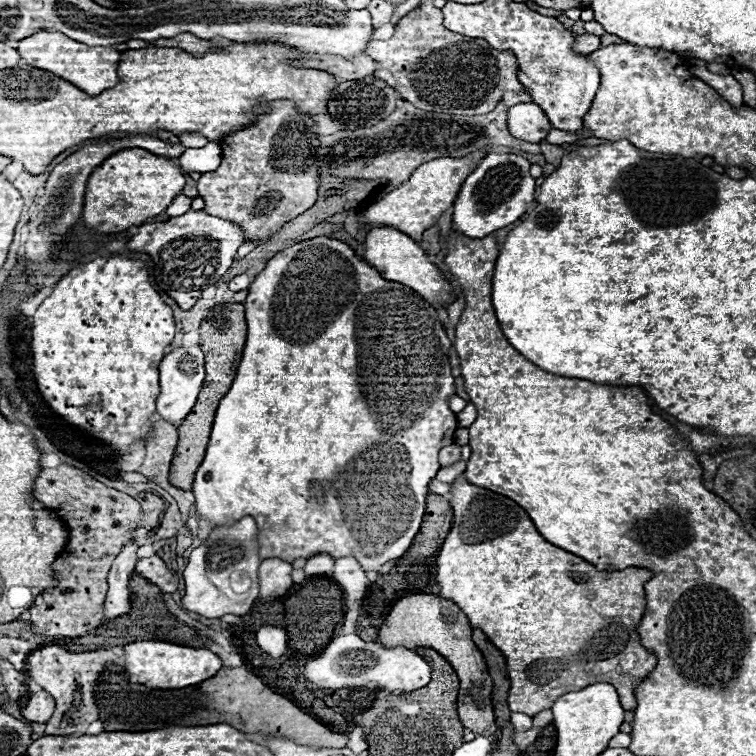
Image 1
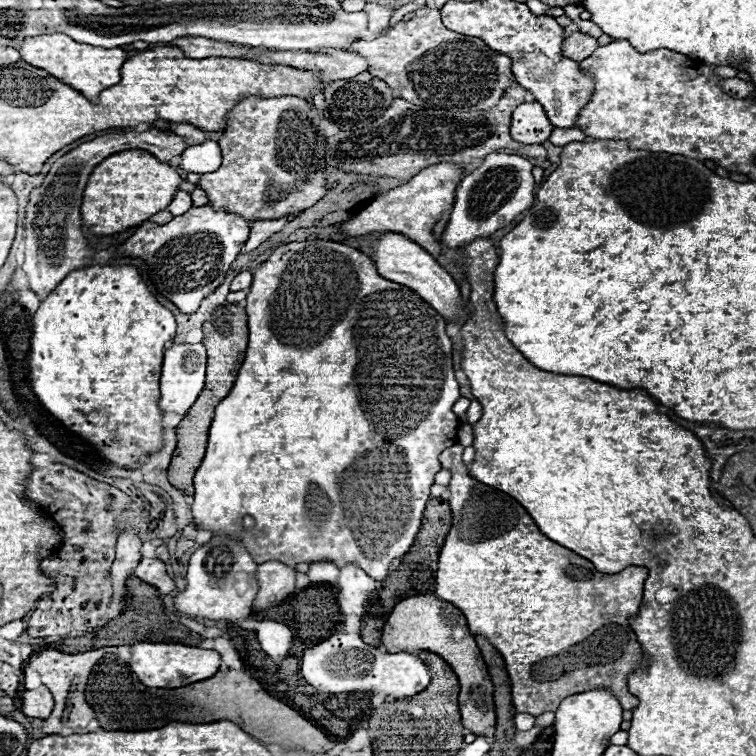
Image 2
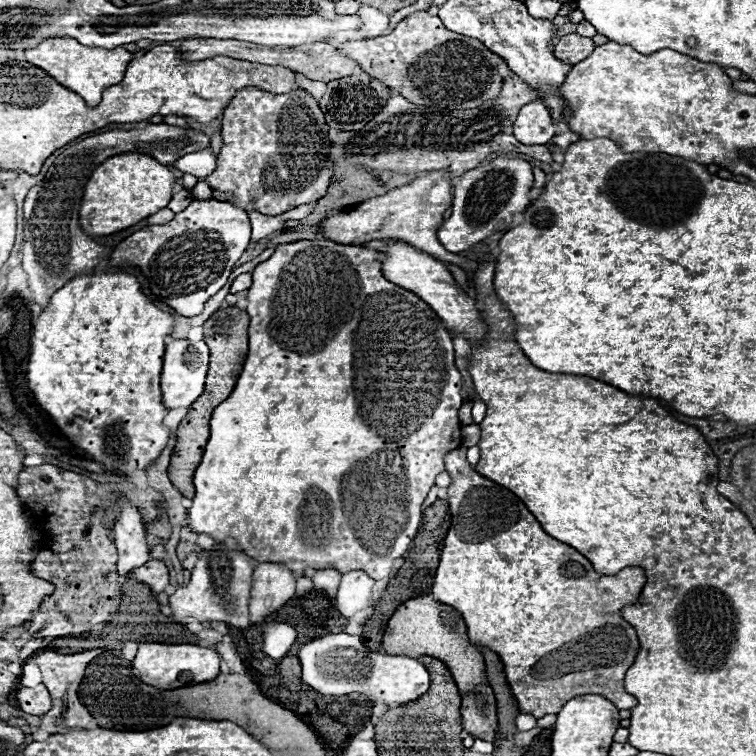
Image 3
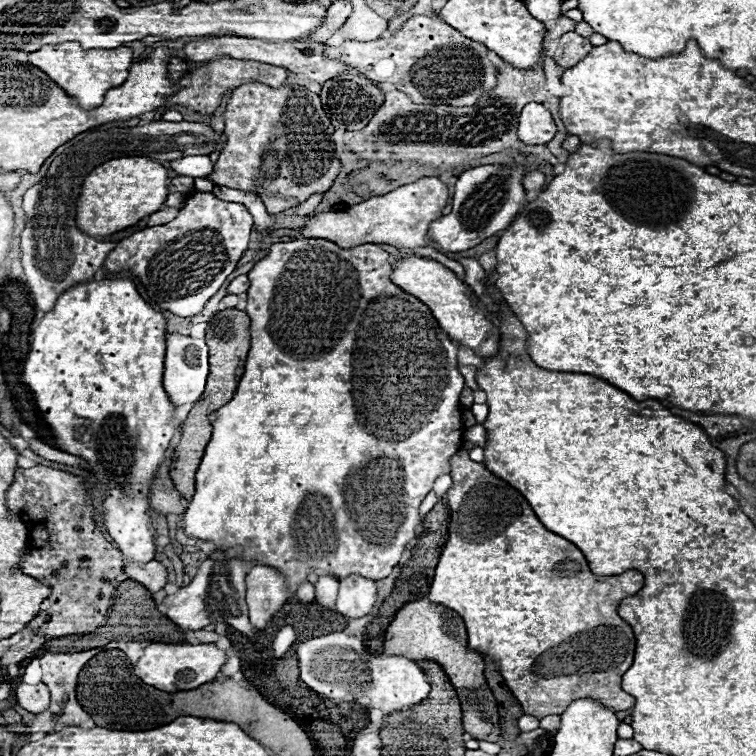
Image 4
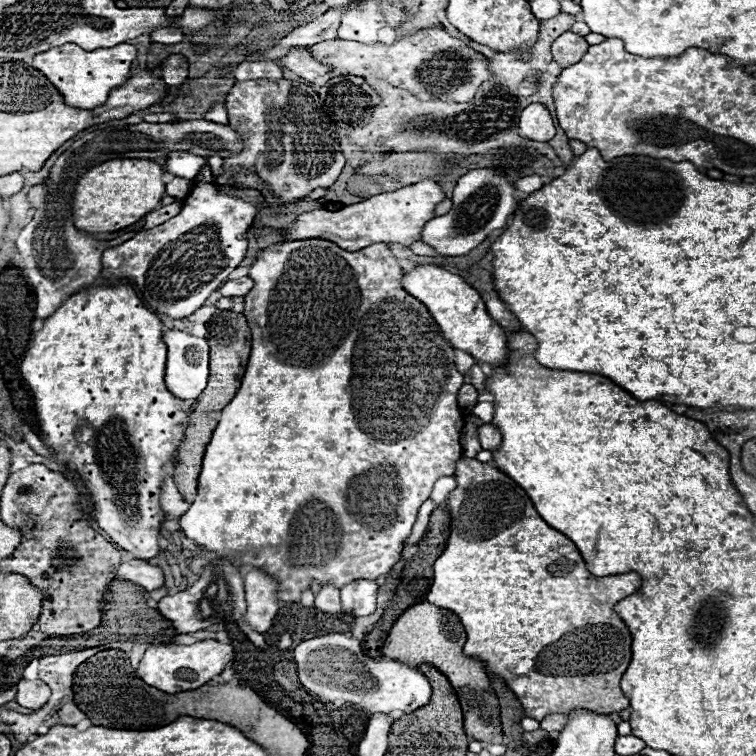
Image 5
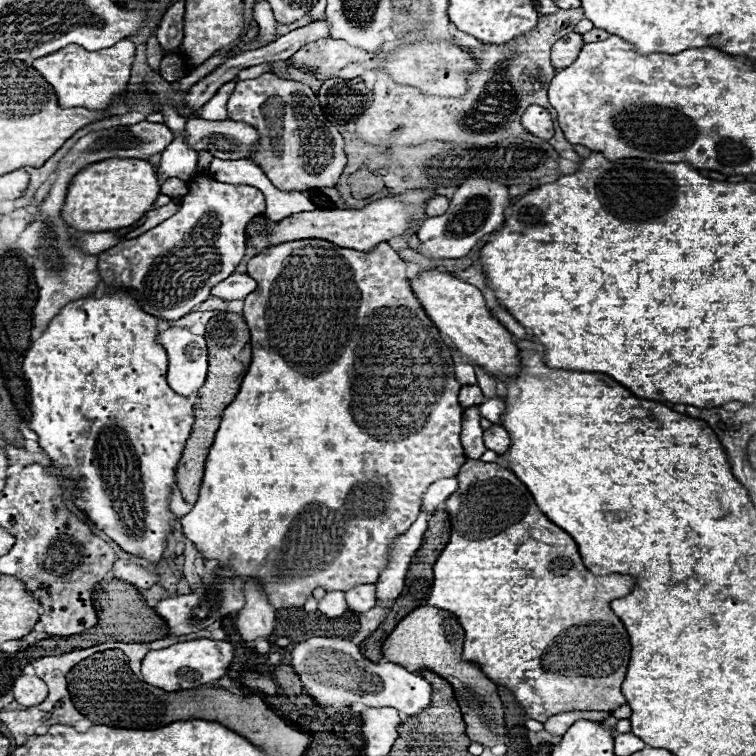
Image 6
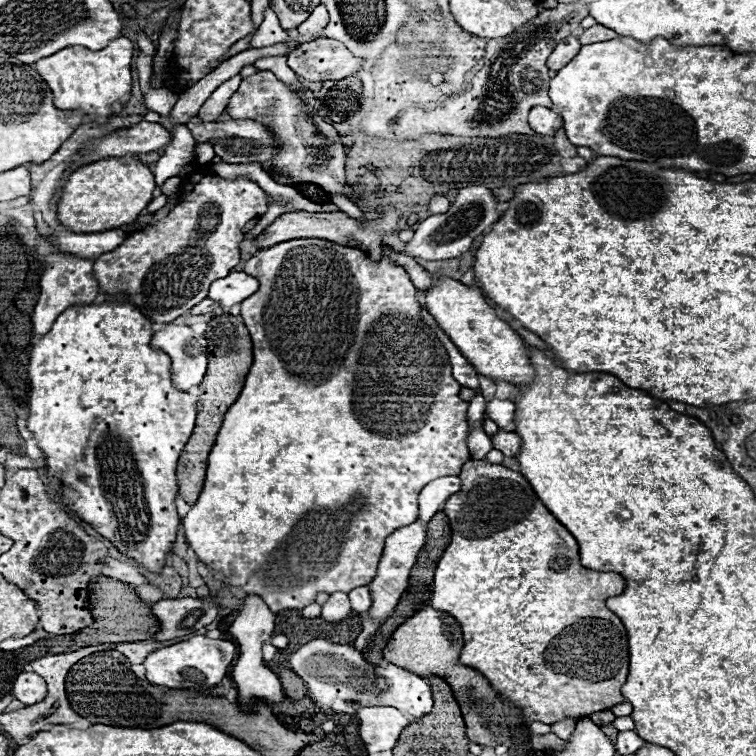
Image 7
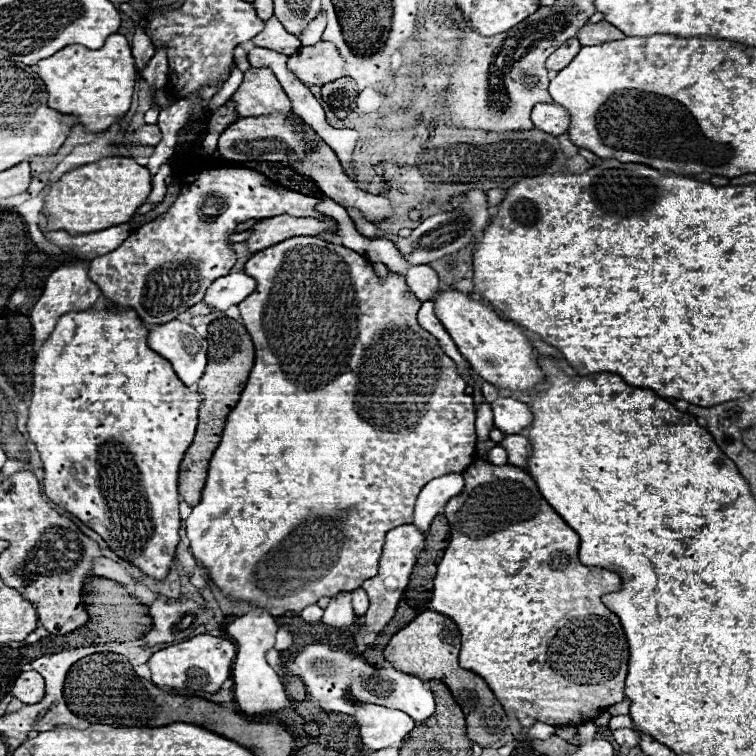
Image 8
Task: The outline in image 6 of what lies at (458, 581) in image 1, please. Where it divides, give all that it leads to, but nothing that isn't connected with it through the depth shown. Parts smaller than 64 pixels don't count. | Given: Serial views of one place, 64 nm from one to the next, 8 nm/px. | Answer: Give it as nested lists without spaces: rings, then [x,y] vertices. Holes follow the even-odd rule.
[[[466,460],[456,478],[460,482],[460,488],[446,500],[446,510],[448,510],[450,522],[452,522],[452,536],[450,536],[448,546],[440,554],[438,562],[434,564],[434,582],[432,582],[428,604],[442,608],[442,610],[448,610],[460,620],[460,624],[466,632],[462,660],[474,662],[494,684],[504,686],[516,698],[516,702],[526,710],[528,718],[538,718],[538,722],[546,722],[550,716],[560,714],[560,712],[586,712],[586,710],[612,712],[618,706],[626,704],[626,698],[620,692],[620,684],[624,682],[628,662],[630,662],[630,642],[628,642],[628,634],[626,634],[624,624],[610,610],[610,602],[630,594],[630,590],[634,586],[634,578],[624,576],[624,574],[596,576],[590,570],[586,570],[582,560],[580,560],[576,542],[570,538],[570,534],[566,534],[560,526],[554,526],[542,514],[542,510],[538,510],[532,494],[516,478],[516,474],[502,468],[500,464],[488,464],[482,460]]]

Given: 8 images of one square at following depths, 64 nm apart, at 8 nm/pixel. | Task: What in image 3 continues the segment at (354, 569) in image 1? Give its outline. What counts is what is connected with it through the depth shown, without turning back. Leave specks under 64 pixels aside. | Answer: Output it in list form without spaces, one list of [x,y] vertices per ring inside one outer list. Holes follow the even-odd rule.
[[[352,570],[342,574],[338,596],[336,596],[336,608],[342,616],[350,618],[362,610],[368,610],[372,606],[372,586],[374,580],[368,578],[360,570]]]

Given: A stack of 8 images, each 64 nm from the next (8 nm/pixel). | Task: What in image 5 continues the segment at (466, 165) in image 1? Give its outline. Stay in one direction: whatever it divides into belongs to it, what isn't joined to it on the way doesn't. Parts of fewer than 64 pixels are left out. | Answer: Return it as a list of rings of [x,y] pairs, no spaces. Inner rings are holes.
[[[422,180],[418,184],[406,186],[402,190],[396,192],[388,192],[388,194],[376,194],[360,204],[352,204],[352,206],[344,206],[336,212],[332,210],[310,210],[310,212],[302,212],[296,222],[292,224],[292,228],[282,230],[284,232],[284,240],[308,240],[308,238],[322,238],[322,240],[330,240],[334,244],[338,244],[344,250],[356,252],[362,250],[370,244],[378,244],[378,242],[386,242],[386,244],[404,244],[410,246],[412,242],[420,240],[420,230],[424,228],[424,224],[434,218],[432,210],[434,206],[444,198],[444,192],[440,190],[440,186],[432,180]]]

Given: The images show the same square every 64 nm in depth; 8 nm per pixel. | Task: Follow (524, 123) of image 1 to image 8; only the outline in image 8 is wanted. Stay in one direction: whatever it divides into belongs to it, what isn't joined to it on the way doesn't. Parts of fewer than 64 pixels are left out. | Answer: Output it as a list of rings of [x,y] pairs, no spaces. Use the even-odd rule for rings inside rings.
[[[536,104],[532,108],[532,122],[538,130],[544,130],[548,134],[560,136],[560,134],[568,134],[570,128],[570,114],[568,110],[564,110],[558,104]]]

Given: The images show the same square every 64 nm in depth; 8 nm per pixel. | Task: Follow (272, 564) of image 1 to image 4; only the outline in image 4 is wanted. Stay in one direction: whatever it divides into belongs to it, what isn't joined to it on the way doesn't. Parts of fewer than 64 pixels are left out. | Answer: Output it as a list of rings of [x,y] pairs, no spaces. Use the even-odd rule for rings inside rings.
[[[254,566],[246,576],[246,604],[250,622],[264,630],[270,618],[288,600],[286,580],[270,566]]]

